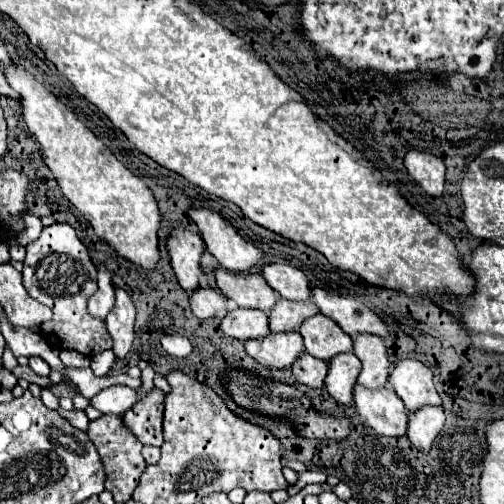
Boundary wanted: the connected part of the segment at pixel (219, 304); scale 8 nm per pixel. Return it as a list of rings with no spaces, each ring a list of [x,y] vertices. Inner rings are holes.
[[[210,286],[198,288],[198,290],[190,296],[190,306],[192,306],[192,312],[194,312],[200,320],[222,318],[224,314],[228,314],[228,300],[226,300],[226,296],[220,294],[218,290],[210,288]]]

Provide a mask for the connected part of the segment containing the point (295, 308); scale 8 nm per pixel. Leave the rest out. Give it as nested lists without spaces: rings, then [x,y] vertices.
[[[280,300],[274,310],[270,310],[270,330],[272,332],[296,332],[300,324],[318,314],[314,302],[286,302]]]

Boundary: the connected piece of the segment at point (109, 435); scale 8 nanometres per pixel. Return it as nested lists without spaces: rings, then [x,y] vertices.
[[[100,416],[96,422],[90,422],[88,428],[88,436],[92,440],[92,444],[96,446],[104,468],[106,468],[106,490],[110,490],[114,494],[116,502],[128,502],[132,498],[132,492],[138,484],[138,478],[142,474],[142,470],[146,468],[146,462],[140,454],[142,444],[134,438],[134,434],[130,434],[124,426],[122,426],[122,418],[120,416]]]

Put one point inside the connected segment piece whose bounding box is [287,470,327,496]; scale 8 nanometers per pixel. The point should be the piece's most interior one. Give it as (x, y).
(314, 476)

